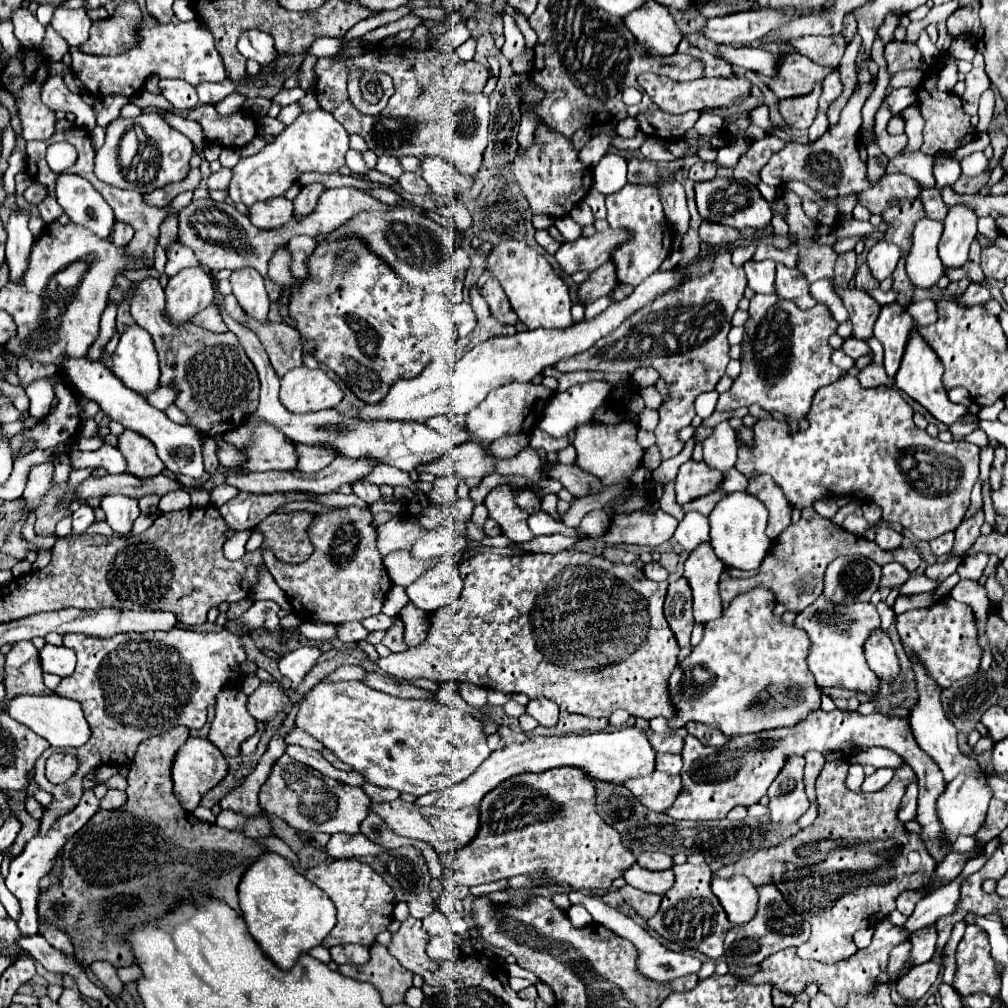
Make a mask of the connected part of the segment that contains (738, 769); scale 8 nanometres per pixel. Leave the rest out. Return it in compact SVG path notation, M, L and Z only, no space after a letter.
M823 709L811 711L803 721L793 727L779 727L761 733L737 735L727 739L723 747L701 745L699 739L687 735L683 755L683 791L675 803L667 809L667 815L673 819L723 819L735 805L753 805L765 793L767 787L775 781L783 765L791 755L805 755L809 749L823 753L827 761L849 759L859 747L881 745L893 749L897 755L905 757L905 763L915 771L919 779L919 815L917 821L925 827L921 839L935 839L939 835L939 823L935 823L935 799L945 789L943 773L937 763L919 747L909 718L887 717L879 711L873 715L861 715L847 709L835 709L825 713Z

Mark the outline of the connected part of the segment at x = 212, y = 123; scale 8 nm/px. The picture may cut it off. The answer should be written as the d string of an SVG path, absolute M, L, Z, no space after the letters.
M197 105L189 111L187 119L197 121L201 125L203 135L211 145L233 147L241 133L243 133L243 145L245 145L257 135L255 119L245 117L243 111L221 117L213 105Z

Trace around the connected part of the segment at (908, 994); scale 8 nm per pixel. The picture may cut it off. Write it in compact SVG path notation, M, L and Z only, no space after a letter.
M935 961L915 965L907 975L903 975L897 981L897 991L903 999L917 1001L931 989L931 985L937 981L937 975L939 975L939 965Z

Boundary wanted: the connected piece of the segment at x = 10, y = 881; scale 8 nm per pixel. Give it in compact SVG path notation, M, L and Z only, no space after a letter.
M93 789L85 791L79 805L67 813L67 815L61 815L53 825L51 829L47 831L47 835L41 835L41 829L37 829L37 833L27 841L27 845L23 847L21 855L17 855L13 861L11 861L11 869L9 869L9 875L5 879L5 885L7 889L17 897L19 905L21 905L21 913L19 913L19 919L17 919L17 927L21 933L25 935L31 935L31 933L37 933L37 895L39 895L39 881L43 875L47 875L53 867L53 861L57 857L57 853L63 849L65 841L75 833L79 831L89 819L91 815L95 815L99 809L99 799L93 795Z

